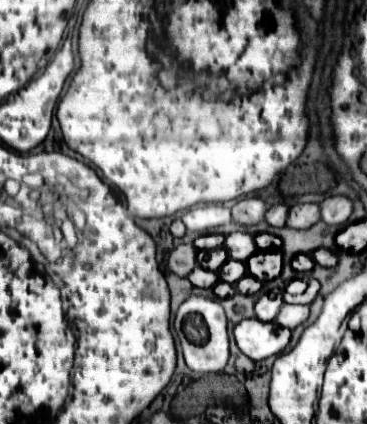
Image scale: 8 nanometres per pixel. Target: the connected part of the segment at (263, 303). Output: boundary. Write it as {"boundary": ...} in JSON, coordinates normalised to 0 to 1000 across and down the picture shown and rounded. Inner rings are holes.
{"boundary":[[[717,693],[717,698],[695,712],[695,745],[700,745],[711,759],[738,759],[738,755],[749,755],[766,712],[771,712],[766,698],[738,703],[738,698]]]}

